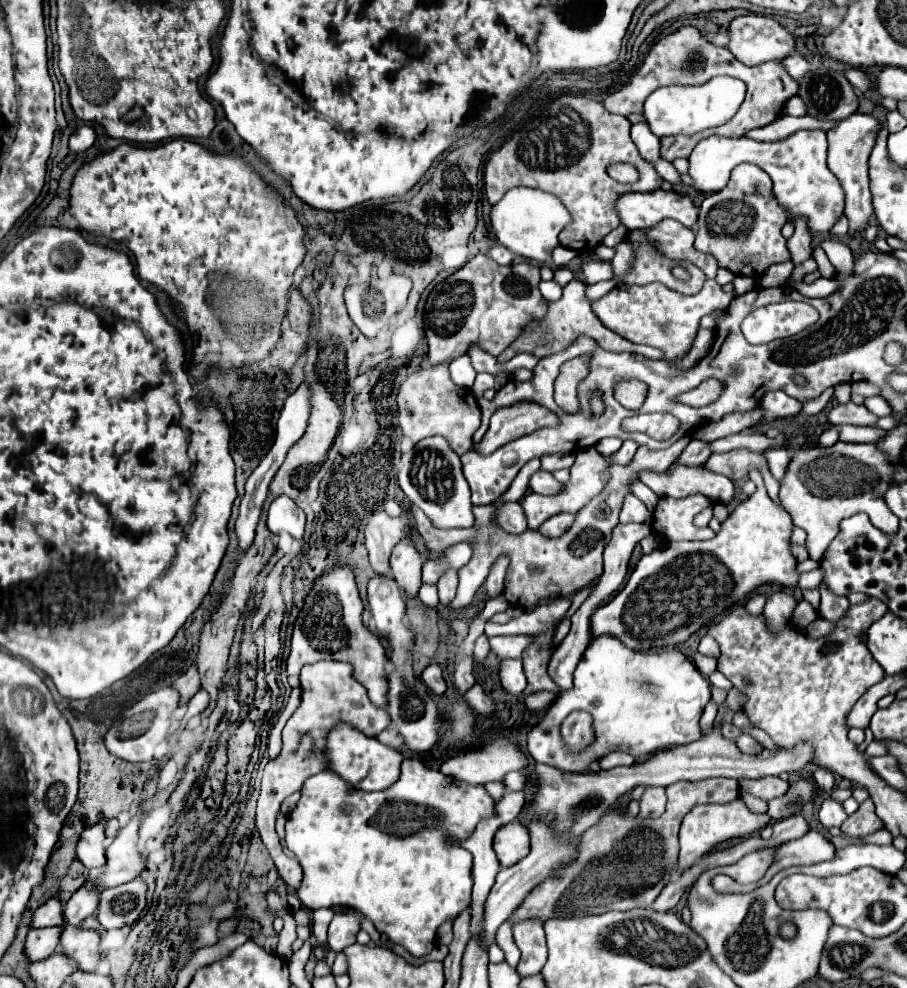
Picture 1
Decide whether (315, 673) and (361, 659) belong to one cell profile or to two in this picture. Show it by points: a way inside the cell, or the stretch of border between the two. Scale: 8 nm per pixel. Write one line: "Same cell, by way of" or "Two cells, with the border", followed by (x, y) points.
Two cells, with the border (300, 676), (301, 670), (307, 664), (314, 664), (324, 659), (346, 662), (352, 664), (353, 678), (368, 690), (368, 695), (370, 699)

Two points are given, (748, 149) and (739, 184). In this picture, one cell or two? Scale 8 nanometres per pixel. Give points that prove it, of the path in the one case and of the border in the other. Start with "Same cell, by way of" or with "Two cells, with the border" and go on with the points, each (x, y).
Two cells, with the border (708, 195), (725, 188), (729, 183), (731, 172), (738, 165), (756, 166), (769, 174), (772, 180), (773, 194), (777, 202), (787, 212)

